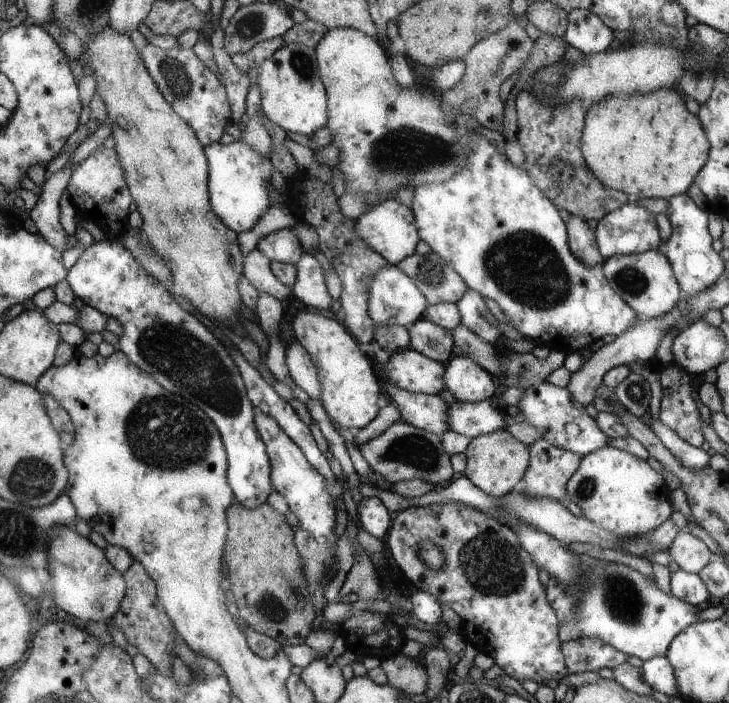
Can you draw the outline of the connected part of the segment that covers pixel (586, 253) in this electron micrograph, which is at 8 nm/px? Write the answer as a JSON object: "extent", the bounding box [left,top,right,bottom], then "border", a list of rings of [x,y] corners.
{"extent":[568,215,604,266],"border":[[[570,215],[568,222],[568,239],[574,256],[588,266],[596,266],[604,262],[600,254],[595,233],[590,230],[585,220]]]}

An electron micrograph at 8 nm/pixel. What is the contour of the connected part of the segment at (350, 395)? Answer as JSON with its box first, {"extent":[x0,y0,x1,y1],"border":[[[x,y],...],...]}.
{"extent":[292,312,380,430],"border":[[[316,312],[298,314],[292,322],[297,341],[308,351],[312,362],[316,365],[321,382],[321,404],[329,414],[329,418],[342,428],[360,430],[378,416],[378,398],[380,398],[380,382],[376,376],[376,366],[372,358],[364,354],[354,335],[342,324],[332,318],[320,316]]]}

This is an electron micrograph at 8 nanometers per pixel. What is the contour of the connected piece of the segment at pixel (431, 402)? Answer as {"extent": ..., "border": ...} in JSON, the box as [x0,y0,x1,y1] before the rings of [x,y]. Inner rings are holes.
{"extent":[386,383,450,435],"border":[[[388,383],[386,390],[386,399],[395,402],[402,420],[437,435],[450,430],[449,404],[440,395],[411,393]]]}

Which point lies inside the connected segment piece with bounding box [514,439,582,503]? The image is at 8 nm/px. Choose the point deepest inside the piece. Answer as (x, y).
(550, 468)

